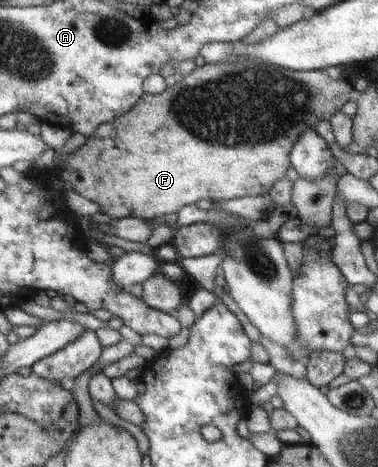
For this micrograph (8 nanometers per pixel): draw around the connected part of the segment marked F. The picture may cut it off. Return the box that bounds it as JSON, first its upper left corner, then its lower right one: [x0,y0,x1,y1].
[59,58,354,222]

